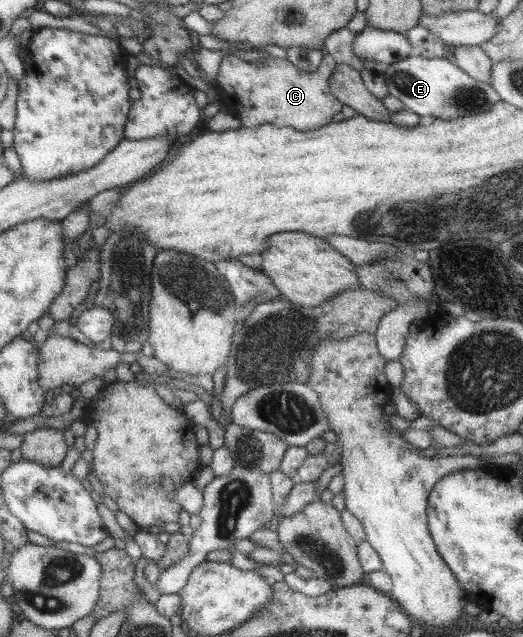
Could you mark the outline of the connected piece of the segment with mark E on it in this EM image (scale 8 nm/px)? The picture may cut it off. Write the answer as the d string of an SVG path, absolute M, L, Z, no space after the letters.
M413 53L385 66L384 77L388 94L395 96L406 110L418 114L423 120L441 118L446 121L479 114L487 112L495 102L501 101L491 85L467 76L445 57L429 59Z

